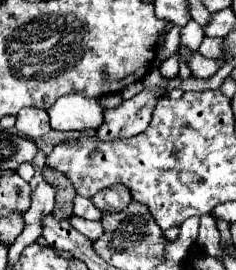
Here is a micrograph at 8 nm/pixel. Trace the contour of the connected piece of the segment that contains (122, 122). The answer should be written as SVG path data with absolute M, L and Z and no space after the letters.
M144 90L138 96L122 102L118 108L106 110L104 124L96 130L98 140L114 140L114 138L130 138L140 134L152 116L152 110L158 102L158 94Z

